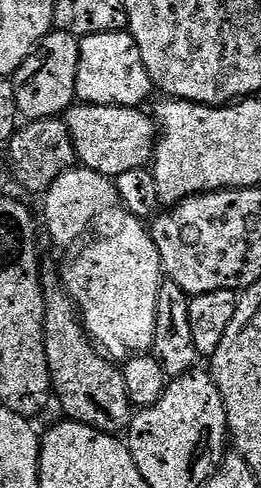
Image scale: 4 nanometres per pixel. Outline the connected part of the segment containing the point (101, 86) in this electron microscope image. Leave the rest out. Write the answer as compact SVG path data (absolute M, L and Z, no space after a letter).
M116 28L106 34L88 34L79 43L79 63L76 66L75 97L88 106L133 106L142 107L143 101L153 94L151 78L139 55L133 36L123 28Z

